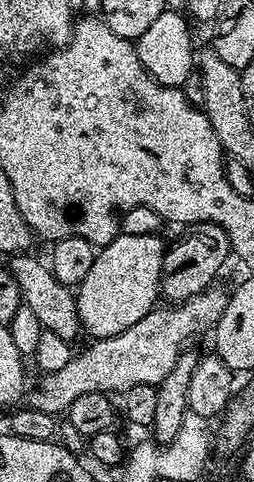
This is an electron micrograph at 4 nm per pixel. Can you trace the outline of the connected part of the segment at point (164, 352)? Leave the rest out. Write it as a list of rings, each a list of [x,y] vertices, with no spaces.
[[[217,287],[203,289],[189,301],[172,303],[163,309],[157,307],[149,311],[145,317],[138,319],[134,327],[126,327],[113,337],[101,337],[91,342],[89,349],[75,354],[66,367],[47,374],[43,379],[44,389],[33,395],[31,408],[46,411],[53,415],[63,414],[78,399],[78,395],[87,393],[106,393],[122,395],[130,387],[139,385],[158,386],[170,371],[174,371],[174,363],[178,363],[180,354],[184,352],[191,337],[204,333],[215,327],[220,316],[226,311],[229,294]]]

